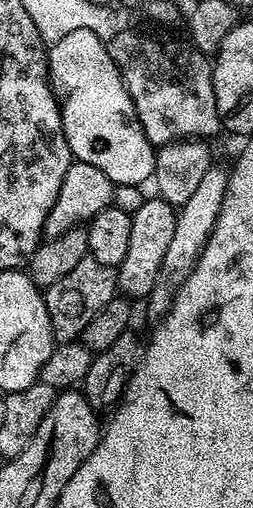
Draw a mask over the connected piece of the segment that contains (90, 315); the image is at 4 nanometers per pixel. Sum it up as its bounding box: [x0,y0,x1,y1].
[43,257,118,343]

